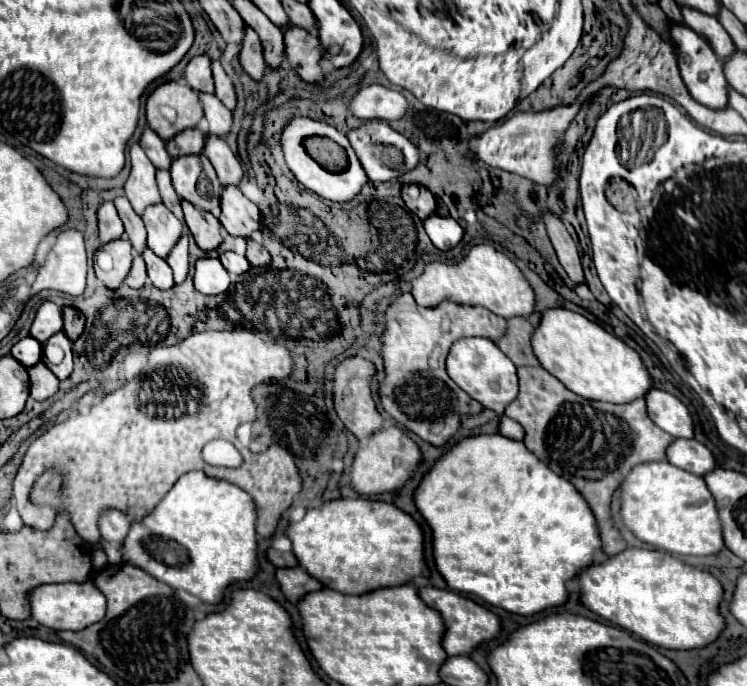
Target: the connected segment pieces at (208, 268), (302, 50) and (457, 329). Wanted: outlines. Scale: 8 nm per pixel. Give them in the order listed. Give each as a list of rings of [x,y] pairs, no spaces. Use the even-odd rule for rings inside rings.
[[[199,259],[195,265],[195,289],[205,295],[221,295],[231,287],[231,277],[219,259]]]
[[[287,27],[285,33],[285,55],[295,71],[301,73],[301,79],[307,83],[321,83],[325,79],[325,71],[321,69],[323,47],[319,37],[301,29],[301,27]]]
[[[411,293],[401,295],[389,309],[387,309],[387,329],[381,337],[383,341],[383,357],[385,357],[385,371],[387,377],[379,387],[383,409],[399,421],[407,431],[419,435],[423,441],[443,447],[451,437],[457,435],[461,429],[461,417],[463,415],[477,415],[485,407],[471,399],[459,385],[453,383],[453,379],[445,371],[445,357],[449,353],[449,347],[463,339],[463,337],[485,337],[491,341],[499,341],[507,333],[507,319],[495,315],[493,311],[481,307],[481,305],[457,305],[457,303],[441,303],[437,307],[419,307]]]

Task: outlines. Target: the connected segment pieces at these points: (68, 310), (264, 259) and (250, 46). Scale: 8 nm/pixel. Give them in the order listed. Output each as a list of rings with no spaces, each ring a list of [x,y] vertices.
[[[63,307],[63,321],[65,321],[63,331],[67,333],[67,337],[71,341],[77,341],[85,329],[85,315],[75,307]]]
[[[247,241],[249,245],[247,245],[247,259],[249,259],[249,263],[253,265],[253,267],[267,267],[269,263],[271,263],[271,257],[269,257],[269,251],[261,245],[261,243],[257,243],[257,241]]]
[[[251,27],[245,29],[245,41],[243,41],[243,47],[241,47],[241,53],[239,53],[239,61],[241,61],[243,69],[255,81],[263,79],[265,69],[267,69],[267,63],[263,59],[263,45],[261,45],[259,35]]]

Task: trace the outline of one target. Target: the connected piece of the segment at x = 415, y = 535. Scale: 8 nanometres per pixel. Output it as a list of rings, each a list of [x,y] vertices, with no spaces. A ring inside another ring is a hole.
[[[335,499],[323,505],[323,509],[309,509],[299,523],[289,523],[289,539],[293,541],[293,553],[301,567],[317,577],[325,587],[339,593],[363,595],[383,587],[407,585],[415,577],[429,577],[429,565],[425,561],[425,531],[423,527],[399,507],[385,501],[371,499]]]

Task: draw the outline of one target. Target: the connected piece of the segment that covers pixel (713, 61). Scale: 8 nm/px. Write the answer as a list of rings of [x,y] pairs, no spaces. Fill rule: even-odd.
[[[671,23],[671,39],[679,45],[679,65],[681,65],[681,77],[689,89],[689,93],[695,97],[695,101],[699,101],[701,105],[709,107],[709,109],[725,109],[729,107],[729,83],[725,79],[723,67],[715,55],[715,51],[711,49],[711,45],[699,37],[693,29],[685,27],[685,25],[675,25]]]

